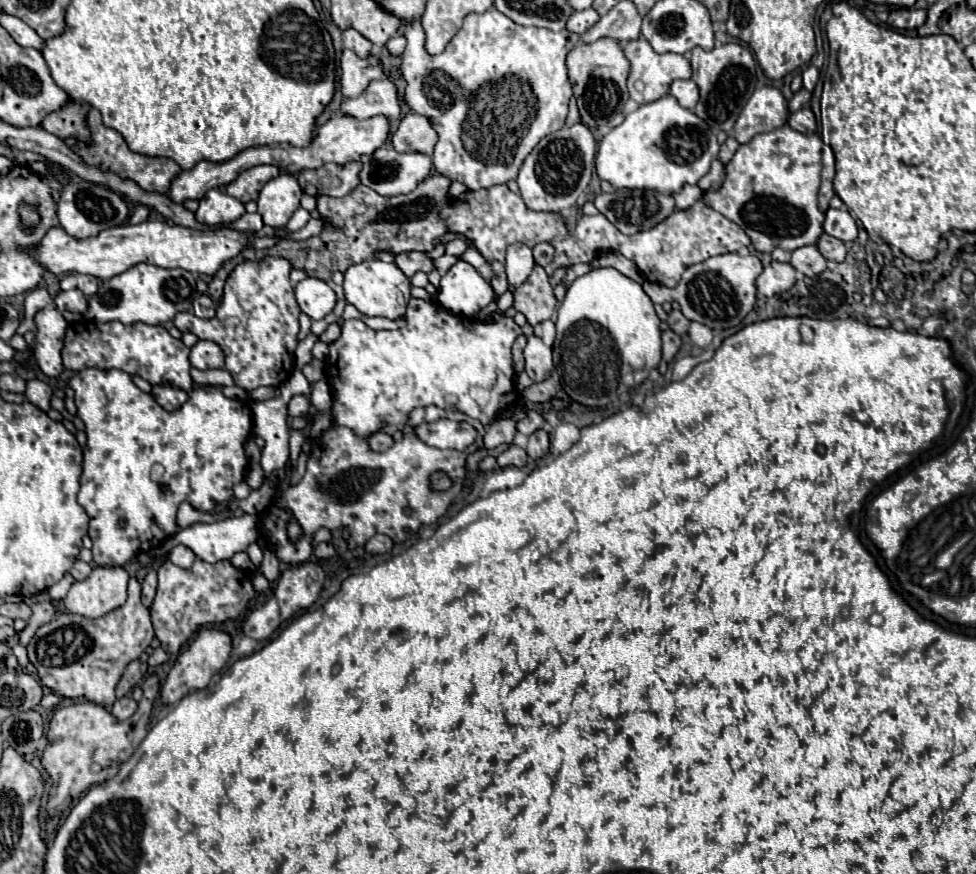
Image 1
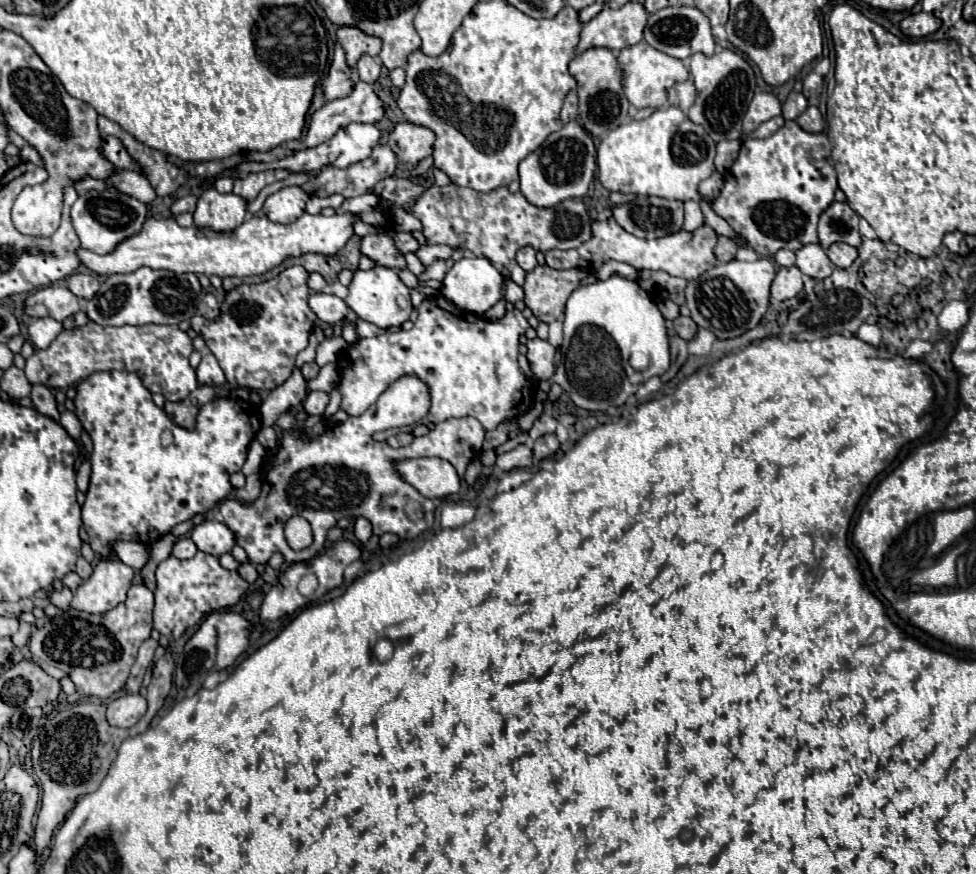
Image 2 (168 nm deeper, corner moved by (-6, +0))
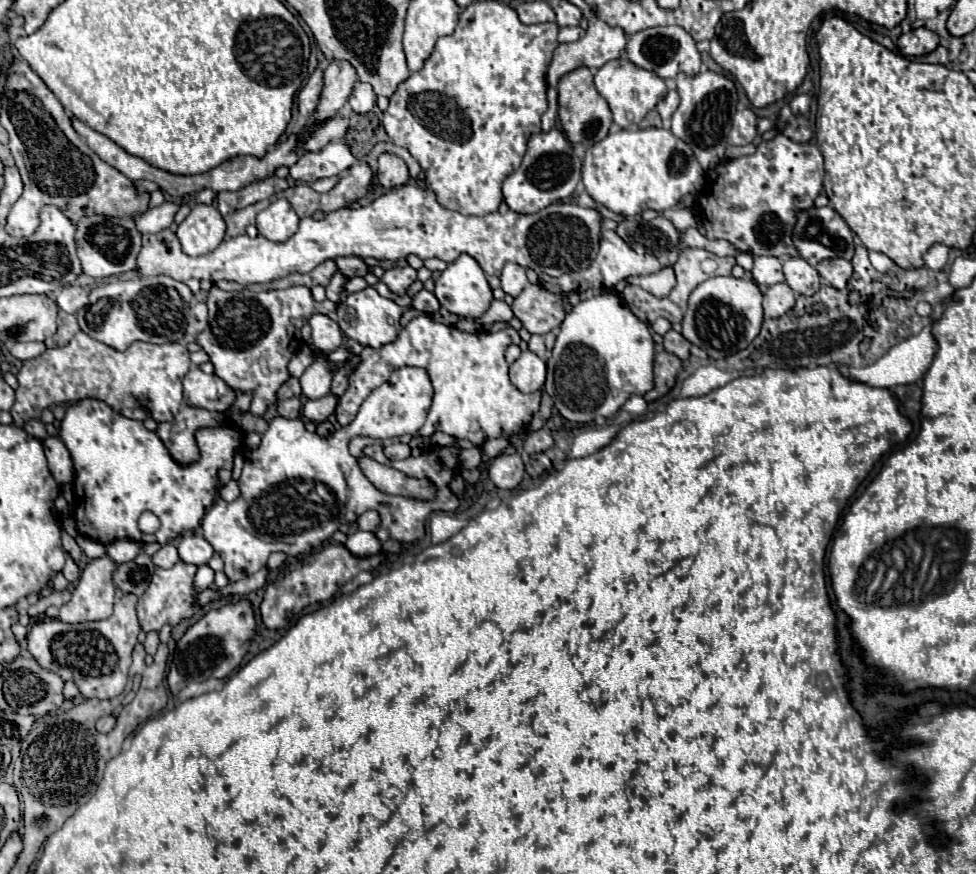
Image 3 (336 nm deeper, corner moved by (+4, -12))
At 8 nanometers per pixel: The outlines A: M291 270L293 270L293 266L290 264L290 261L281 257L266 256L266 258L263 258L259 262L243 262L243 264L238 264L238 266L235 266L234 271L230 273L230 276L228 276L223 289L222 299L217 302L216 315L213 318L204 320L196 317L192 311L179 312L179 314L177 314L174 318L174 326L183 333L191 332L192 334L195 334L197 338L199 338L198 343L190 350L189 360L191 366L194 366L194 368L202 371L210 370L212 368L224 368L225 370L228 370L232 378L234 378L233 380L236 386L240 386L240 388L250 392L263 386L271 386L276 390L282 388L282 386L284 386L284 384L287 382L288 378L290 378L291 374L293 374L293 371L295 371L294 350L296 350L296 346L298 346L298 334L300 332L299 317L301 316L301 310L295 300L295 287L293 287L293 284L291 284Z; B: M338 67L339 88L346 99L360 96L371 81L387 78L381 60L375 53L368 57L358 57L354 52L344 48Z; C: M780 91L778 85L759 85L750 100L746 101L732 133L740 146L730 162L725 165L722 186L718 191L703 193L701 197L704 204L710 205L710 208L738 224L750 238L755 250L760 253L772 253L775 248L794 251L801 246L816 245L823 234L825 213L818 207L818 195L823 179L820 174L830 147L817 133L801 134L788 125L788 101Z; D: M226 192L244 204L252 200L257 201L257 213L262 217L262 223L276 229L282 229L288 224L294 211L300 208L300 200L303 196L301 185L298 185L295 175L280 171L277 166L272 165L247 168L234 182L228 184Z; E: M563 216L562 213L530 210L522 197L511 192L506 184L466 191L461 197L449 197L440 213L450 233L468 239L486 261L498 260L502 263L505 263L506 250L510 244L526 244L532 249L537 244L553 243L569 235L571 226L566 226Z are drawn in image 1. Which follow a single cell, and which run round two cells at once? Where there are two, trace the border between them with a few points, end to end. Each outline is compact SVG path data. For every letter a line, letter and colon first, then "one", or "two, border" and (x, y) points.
A: two, border (199, 340), (209, 339), (221, 349), (224, 357), (224, 367)
B: one
C: two, border (786, 123), (769, 131), (759, 132), (740, 145)
D: two, border (281, 173), (270, 179), (259, 190), (257, 200)
E: one

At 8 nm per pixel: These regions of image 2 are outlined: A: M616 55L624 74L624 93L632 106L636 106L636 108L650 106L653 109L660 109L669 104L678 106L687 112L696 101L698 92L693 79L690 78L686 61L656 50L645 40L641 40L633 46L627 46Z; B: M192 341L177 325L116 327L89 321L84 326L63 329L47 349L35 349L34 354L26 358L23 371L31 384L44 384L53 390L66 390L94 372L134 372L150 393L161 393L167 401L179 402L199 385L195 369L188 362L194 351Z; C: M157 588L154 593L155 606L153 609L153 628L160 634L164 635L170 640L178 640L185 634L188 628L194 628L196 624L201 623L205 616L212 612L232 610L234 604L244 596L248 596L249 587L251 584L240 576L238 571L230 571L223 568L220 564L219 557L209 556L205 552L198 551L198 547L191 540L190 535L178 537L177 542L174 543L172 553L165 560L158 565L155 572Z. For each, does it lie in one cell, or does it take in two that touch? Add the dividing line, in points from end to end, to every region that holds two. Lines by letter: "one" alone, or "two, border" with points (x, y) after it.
A: two, border (689, 78), (677, 81), (667, 90), (668, 103)
B: one
C: two, border (198, 552), (187, 559), (179, 559), (170, 555)

